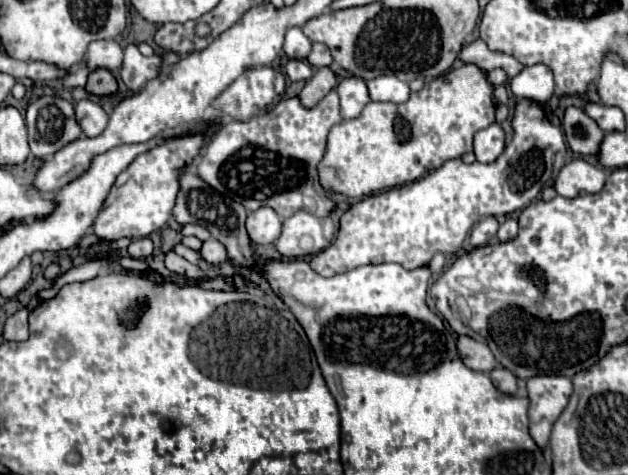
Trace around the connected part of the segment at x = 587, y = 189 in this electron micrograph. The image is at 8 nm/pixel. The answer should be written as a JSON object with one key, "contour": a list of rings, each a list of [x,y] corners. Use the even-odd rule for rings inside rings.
{"contour":[[[572,159],[556,177],[554,189],[562,197],[576,197],[580,193],[598,193],[604,187],[606,175],[600,167],[590,165],[584,159]]]}

